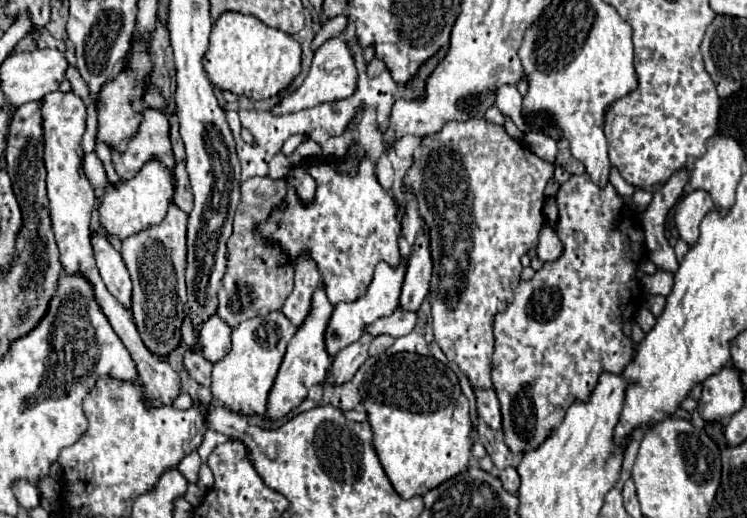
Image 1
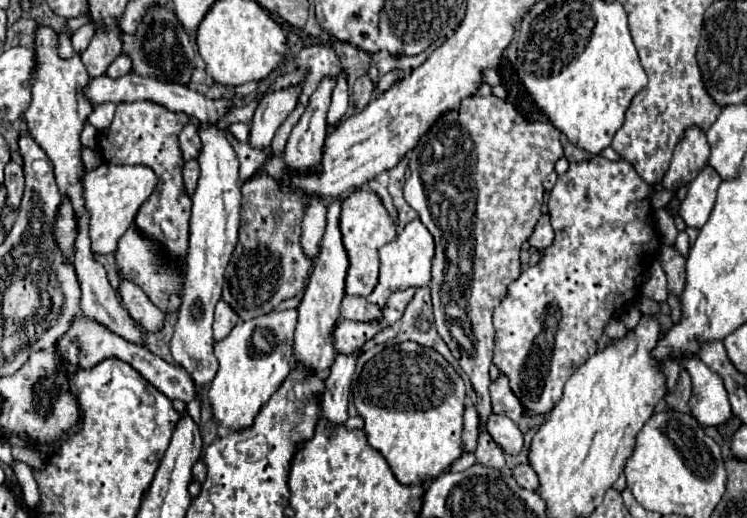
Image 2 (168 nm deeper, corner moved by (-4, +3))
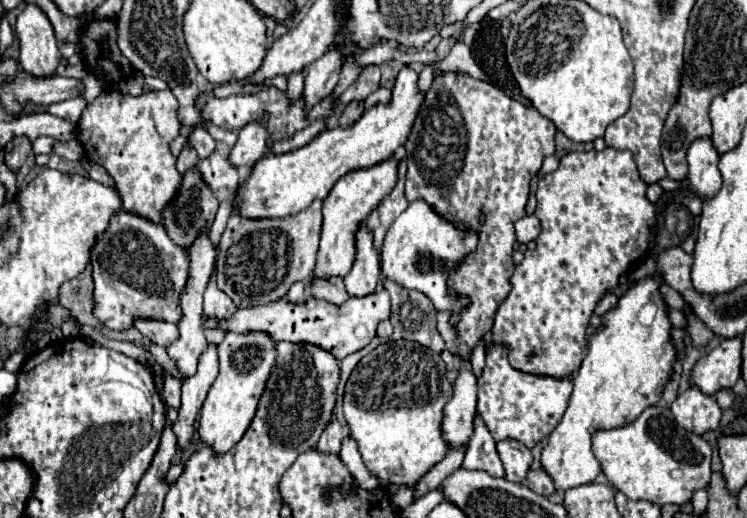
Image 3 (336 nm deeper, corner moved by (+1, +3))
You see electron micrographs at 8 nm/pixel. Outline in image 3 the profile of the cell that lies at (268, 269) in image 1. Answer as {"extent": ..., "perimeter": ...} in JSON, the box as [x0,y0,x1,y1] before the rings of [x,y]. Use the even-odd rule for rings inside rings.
{"extent":[216,199,322,307],"perimeter":[[[316,199],[308,209],[284,219],[252,221],[238,213],[230,215],[228,227],[220,241],[216,267],[218,287],[236,303],[236,307],[254,307],[280,299],[288,293],[292,283],[310,277],[310,271],[314,271],[316,265],[320,241],[320,207],[322,201]],[[266,231],[278,231],[278,237],[270,243],[270,239],[262,237]],[[266,245],[272,249],[266,251]]]}

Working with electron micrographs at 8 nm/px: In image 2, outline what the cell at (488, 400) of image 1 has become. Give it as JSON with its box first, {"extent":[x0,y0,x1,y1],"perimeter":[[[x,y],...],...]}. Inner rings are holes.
{"extent":[487,413,523,455],"perimeter":[[[491,413],[487,419],[487,433],[511,455],[519,453],[523,447],[523,433],[507,415]]]}

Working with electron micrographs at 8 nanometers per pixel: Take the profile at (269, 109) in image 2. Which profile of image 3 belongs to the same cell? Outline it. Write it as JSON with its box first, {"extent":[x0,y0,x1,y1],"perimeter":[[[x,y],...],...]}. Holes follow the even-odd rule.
{"extent":[228,119,268,167],"perimeter":[[[266,119],[260,123],[248,123],[240,129],[236,145],[230,149],[228,159],[232,159],[234,167],[248,165],[252,167],[260,157],[264,157],[268,149],[268,131],[266,131]]]}

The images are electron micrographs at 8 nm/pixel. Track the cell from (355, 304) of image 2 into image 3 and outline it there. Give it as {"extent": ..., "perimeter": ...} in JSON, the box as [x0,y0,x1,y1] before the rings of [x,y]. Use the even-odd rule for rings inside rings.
{"extent":[306,279,348,303],"perimeter":[[[308,279],[306,281],[308,291],[316,297],[316,299],[326,299],[330,303],[344,303],[348,299],[348,293],[344,289],[344,281],[342,279]]]}

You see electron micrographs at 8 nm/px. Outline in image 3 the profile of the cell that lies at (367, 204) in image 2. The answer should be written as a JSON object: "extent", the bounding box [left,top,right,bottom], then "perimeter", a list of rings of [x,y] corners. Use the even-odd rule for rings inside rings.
{"extent":[344,227,378,297],"perimeter":[[[360,227],[356,233],[356,261],[350,273],[344,277],[344,285],[352,297],[364,297],[376,291],[378,281],[378,251],[372,245],[372,235],[366,231],[366,227]]]}

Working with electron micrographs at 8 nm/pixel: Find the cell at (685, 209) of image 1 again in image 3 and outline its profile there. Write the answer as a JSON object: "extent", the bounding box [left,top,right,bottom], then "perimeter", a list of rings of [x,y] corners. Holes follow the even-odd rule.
{"extent":[688,137,722,199],"perimeter":[[[700,137],[696,139],[688,153],[688,179],[690,179],[690,187],[692,191],[696,191],[700,195],[700,199],[708,199],[712,195],[716,195],[722,187],[722,175],[718,171],[718,151],[716,147],[712,147],[712,139],[710,137]]]}

